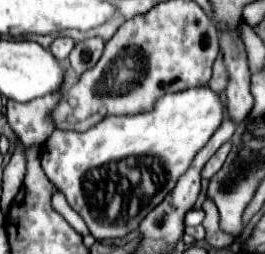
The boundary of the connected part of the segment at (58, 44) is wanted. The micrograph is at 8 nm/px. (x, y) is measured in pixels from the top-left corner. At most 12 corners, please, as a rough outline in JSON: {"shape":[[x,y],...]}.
{"shape":[[63,36],[49,46],[57,60],[67,60],[75,42]]}

